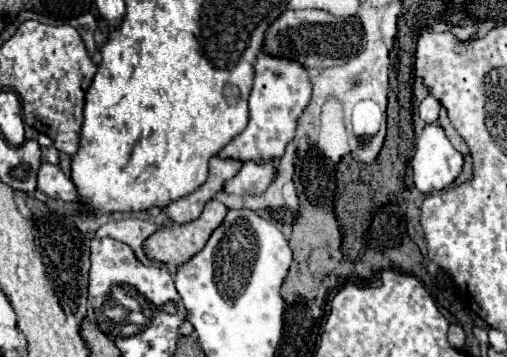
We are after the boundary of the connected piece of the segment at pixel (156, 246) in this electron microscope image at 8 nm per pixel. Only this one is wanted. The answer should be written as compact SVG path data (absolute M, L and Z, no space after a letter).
M210 200L200 218L188 224L174 224L172 228L156 230L144 242L144 248L156 262L180 266L204 248L210 234L220 226L220 222L224 222L226 212L228 208L222 202Z

